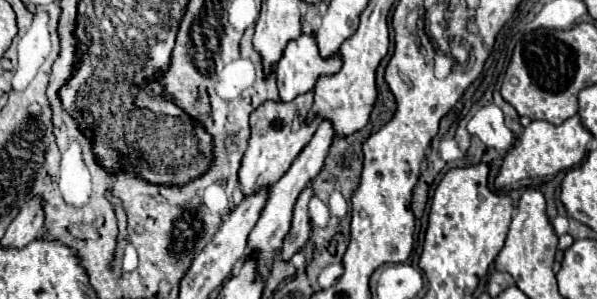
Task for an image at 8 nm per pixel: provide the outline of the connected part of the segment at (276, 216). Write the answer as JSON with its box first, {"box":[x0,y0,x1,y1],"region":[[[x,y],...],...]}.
{"box":[245,122,333,278],"region":[[[321,122],[319,128],[317,128],[317,132],[315,132],[315,136],[313,136],[313,140],[303,148],[303,152],[299,154],[299,158],[293,162],[291,170],[287,170],[287,174],[271,188],[269,198],[267,198],[267,204],[261,210],[261,218],[257,220],[255,228],[251,230],[251,234],[247,238],[247,246],[249,246],[251,252],[245,254],[245,258],[255,260],[255,270],[259,272],[261,278],[267,278],[269,276],[271,266],[273,266],[273,260],[275,260],[275,254],[281,250],[283,238],[287,236],[287,232],[291,228],[291,216],[293,216],[295,200],[307,188],[307,184],[311,184],[311,180],[321,172],[323,160],[325,160],[325,156],[329,152],[331,142],[333,142],[333,126],[329,122]]]}

